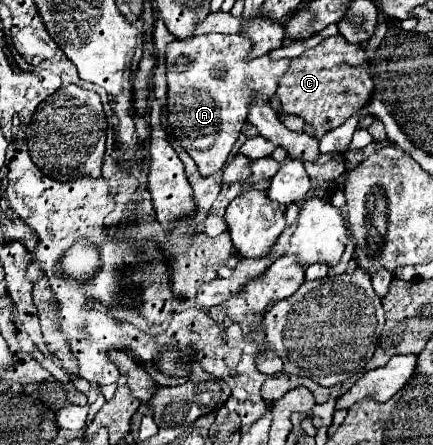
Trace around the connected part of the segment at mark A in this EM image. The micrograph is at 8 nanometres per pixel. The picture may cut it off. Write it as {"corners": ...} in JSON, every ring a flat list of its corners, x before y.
{"corners":[[201,35,189,41,173,41,167,47,169,81,169,127,173,137,193,157,203,177,223,169,227,157,241,135,253,93,271,97,277,91,277,79,287,71,289,61,271,61,267,55,245,63,251,43,243,35]]}

